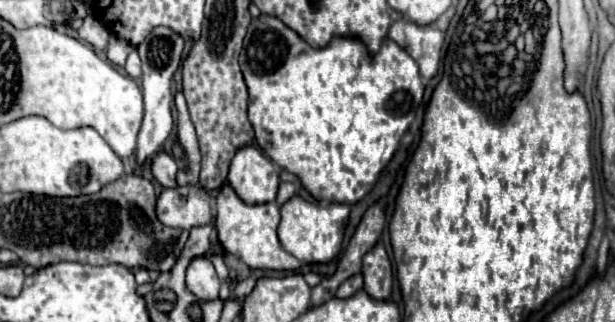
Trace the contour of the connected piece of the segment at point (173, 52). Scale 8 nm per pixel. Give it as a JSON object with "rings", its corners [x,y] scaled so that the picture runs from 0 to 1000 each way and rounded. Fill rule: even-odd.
{"rings":[[[250,87],[247,112],[228,137],[224,168],[231,180],[231,292],[234,292],[234,379],[224,416],[224,472],[221,472],[221,509],[231,516],[241,497],[247,497],[257,472],[257,460],[270,441],[270,429],[283,404],[280,373],[280,236],[283,217],[293,205],[299,124],[296,112],[286,112],[276,87]]]}

